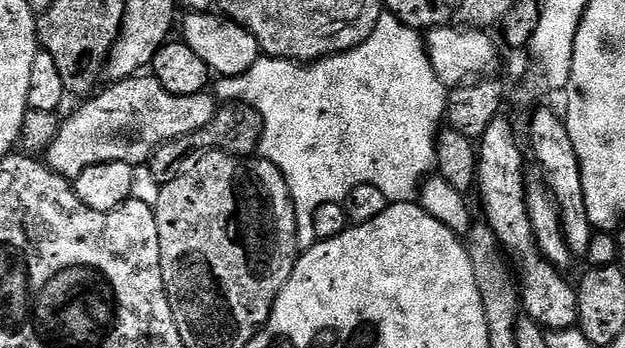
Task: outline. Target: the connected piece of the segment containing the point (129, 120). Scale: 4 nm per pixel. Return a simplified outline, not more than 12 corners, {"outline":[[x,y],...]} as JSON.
{"outline":[[156,77],[106,84],[64,118],[47,150],[60,177],[148,162],[206,129],[209,91]]}

